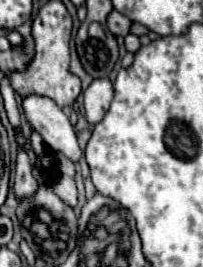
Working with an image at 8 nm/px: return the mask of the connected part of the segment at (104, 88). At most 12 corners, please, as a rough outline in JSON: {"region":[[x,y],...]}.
{"region":[[95,78],[83,92],[85,118],[97,124],[113,100],[113,84]]}

